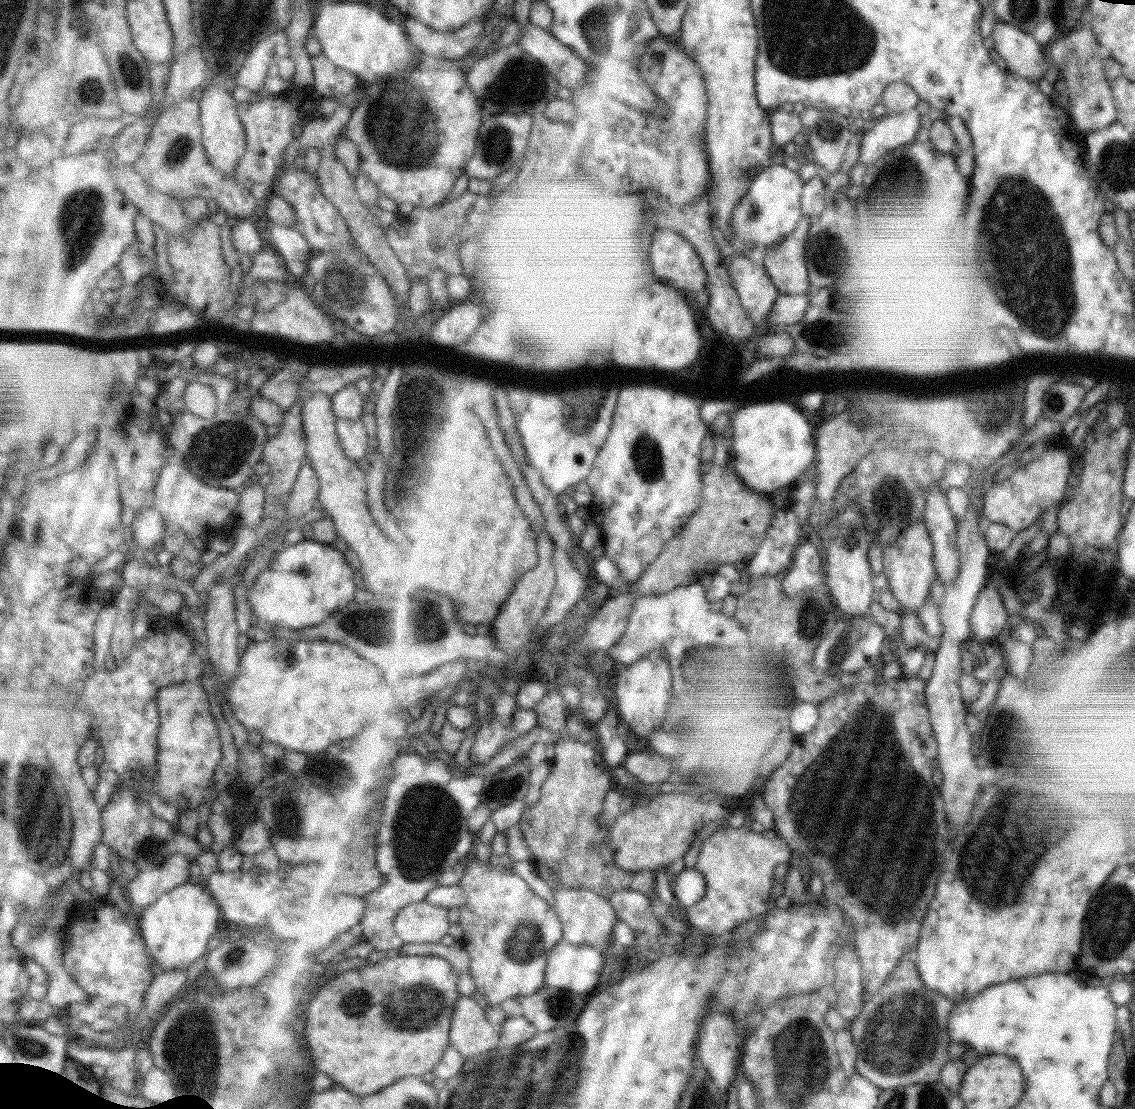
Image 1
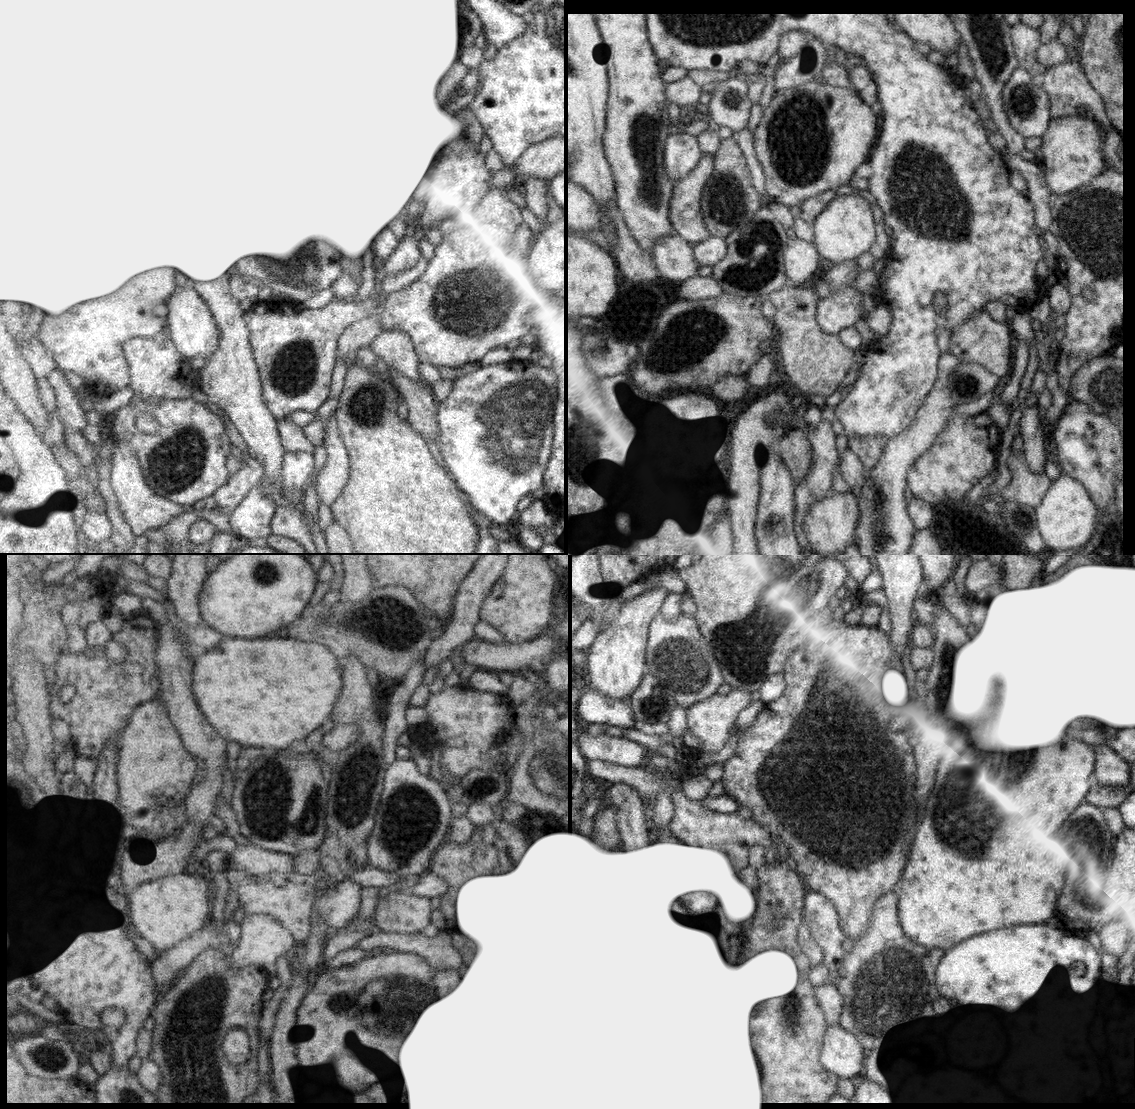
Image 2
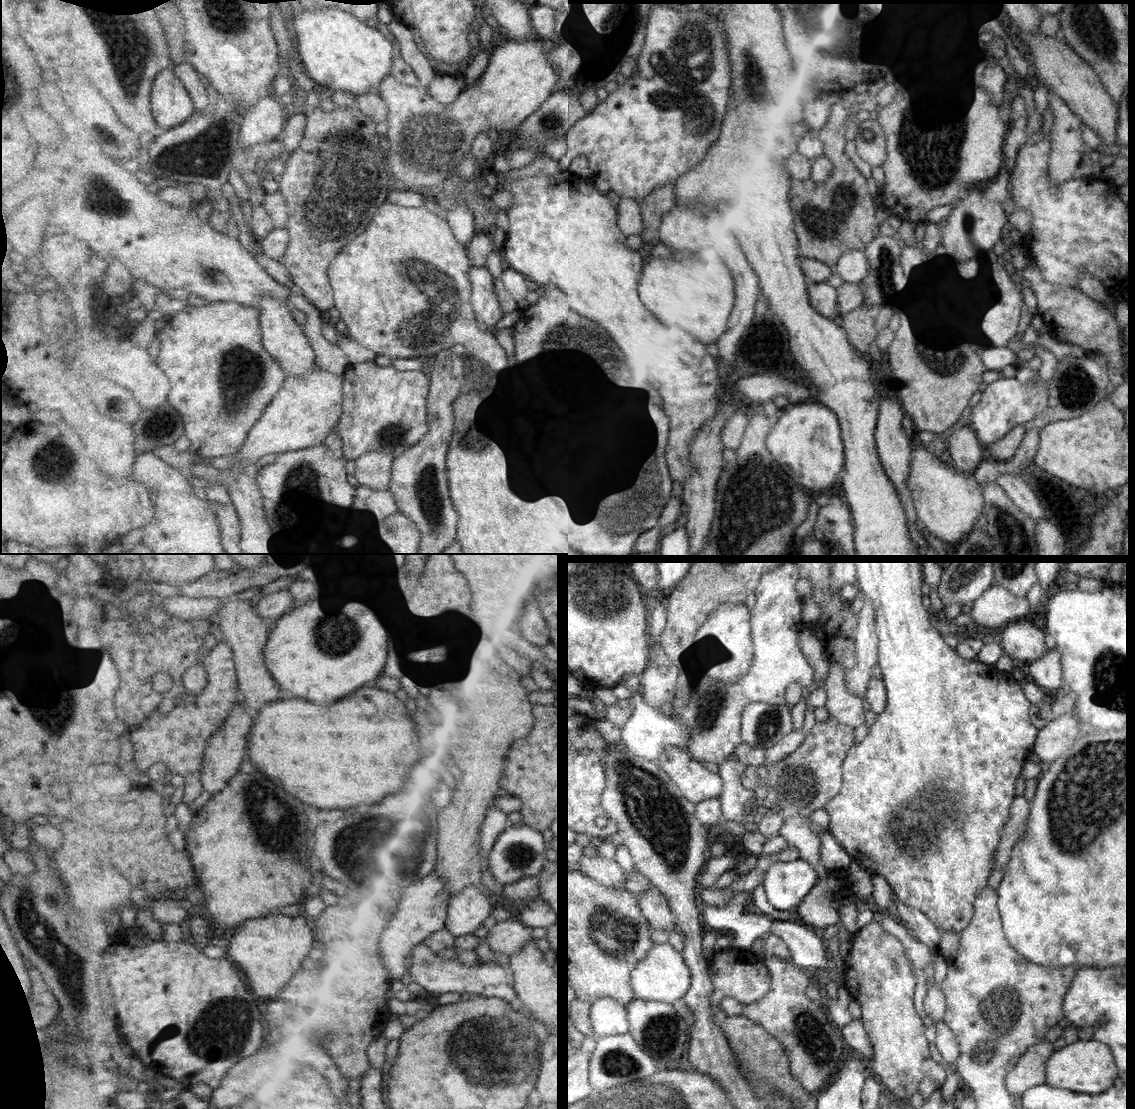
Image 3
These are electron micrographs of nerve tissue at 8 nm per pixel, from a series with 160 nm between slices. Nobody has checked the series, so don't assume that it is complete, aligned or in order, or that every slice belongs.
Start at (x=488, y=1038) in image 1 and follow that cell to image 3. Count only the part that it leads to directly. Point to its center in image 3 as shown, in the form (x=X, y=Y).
(x=538, y=987)

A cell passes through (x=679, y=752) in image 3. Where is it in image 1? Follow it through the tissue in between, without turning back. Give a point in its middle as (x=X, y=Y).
(x=648, y=767)

